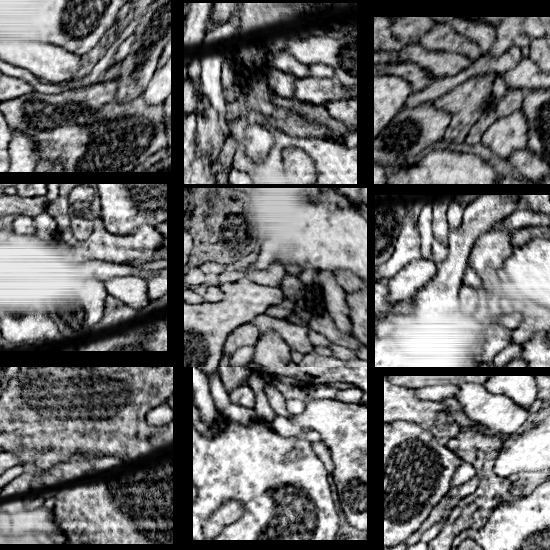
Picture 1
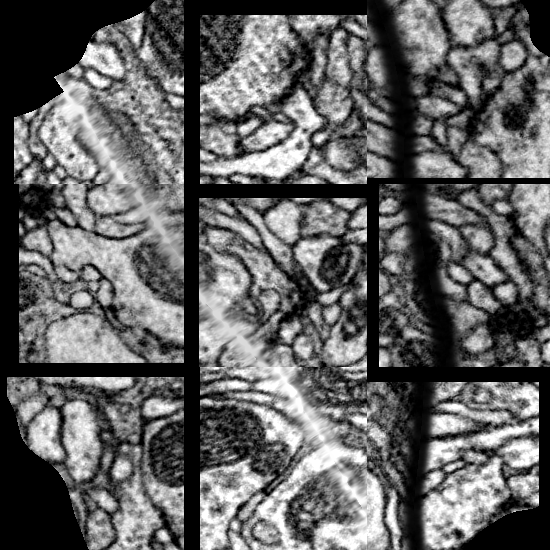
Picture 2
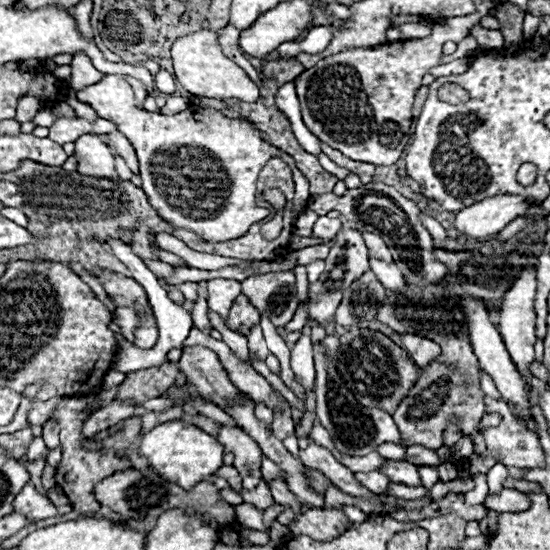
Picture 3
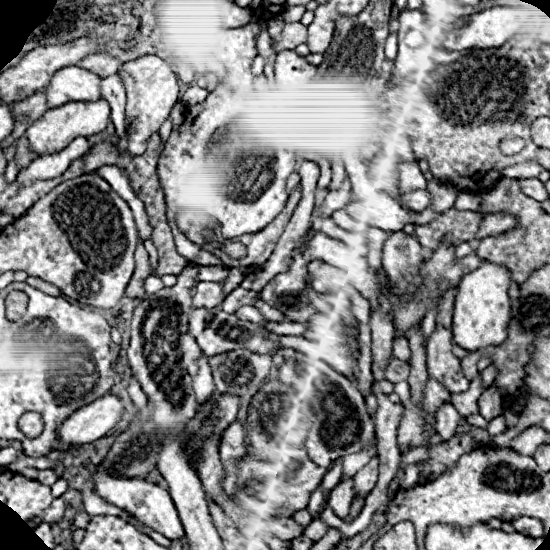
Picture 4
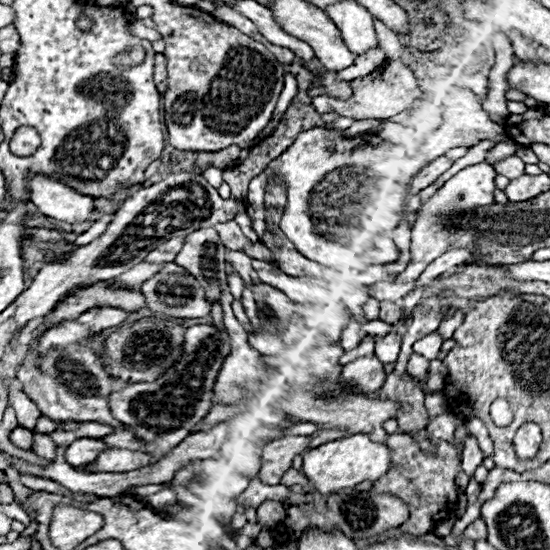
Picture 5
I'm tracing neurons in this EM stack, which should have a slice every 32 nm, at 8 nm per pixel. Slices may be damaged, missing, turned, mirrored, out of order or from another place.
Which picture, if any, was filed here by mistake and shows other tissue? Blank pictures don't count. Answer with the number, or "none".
none

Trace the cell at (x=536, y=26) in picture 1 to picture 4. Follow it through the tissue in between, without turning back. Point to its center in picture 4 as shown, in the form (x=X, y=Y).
(x=528, y=169)

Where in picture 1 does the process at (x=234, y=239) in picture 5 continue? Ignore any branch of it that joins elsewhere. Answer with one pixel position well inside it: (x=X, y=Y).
(x=23, y=225)

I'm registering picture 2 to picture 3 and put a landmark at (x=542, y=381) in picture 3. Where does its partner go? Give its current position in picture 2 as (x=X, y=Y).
(x=480, y=452)

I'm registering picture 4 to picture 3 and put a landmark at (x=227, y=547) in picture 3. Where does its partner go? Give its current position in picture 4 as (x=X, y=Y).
(x=528, y=409)

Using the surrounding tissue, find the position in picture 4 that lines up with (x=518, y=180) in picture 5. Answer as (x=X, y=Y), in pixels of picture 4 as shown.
(x=310, y=34)

